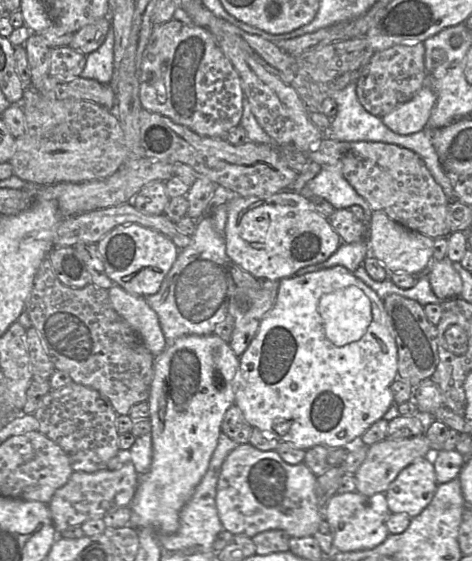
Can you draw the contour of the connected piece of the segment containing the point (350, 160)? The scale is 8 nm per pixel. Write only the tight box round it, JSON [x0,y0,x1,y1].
[304,137,451,240]

